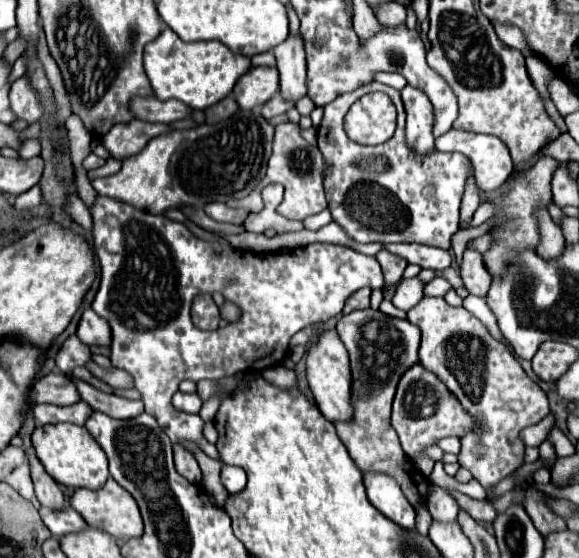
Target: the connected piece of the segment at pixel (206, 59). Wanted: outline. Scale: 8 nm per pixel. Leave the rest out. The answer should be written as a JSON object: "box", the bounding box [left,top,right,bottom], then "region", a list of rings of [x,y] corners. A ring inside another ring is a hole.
{"box":[144,29,252,109],"region":[[[164,29],[158,39],[144,49],[144,69],[158,99],[178,99],[192,109],[206,109],[228,97],[238,79],[252,67],[246,55],[232,53],[218,41],[184,43],[172,29]]]}

